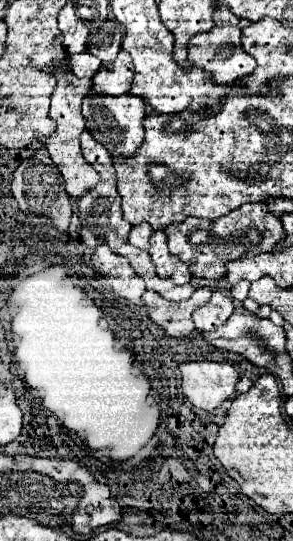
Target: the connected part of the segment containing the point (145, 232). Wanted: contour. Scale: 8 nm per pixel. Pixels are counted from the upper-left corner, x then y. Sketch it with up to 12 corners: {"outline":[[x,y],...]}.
{"outline":[[147,222],[133,226],[129,244],[149,250],[153,230]]}

